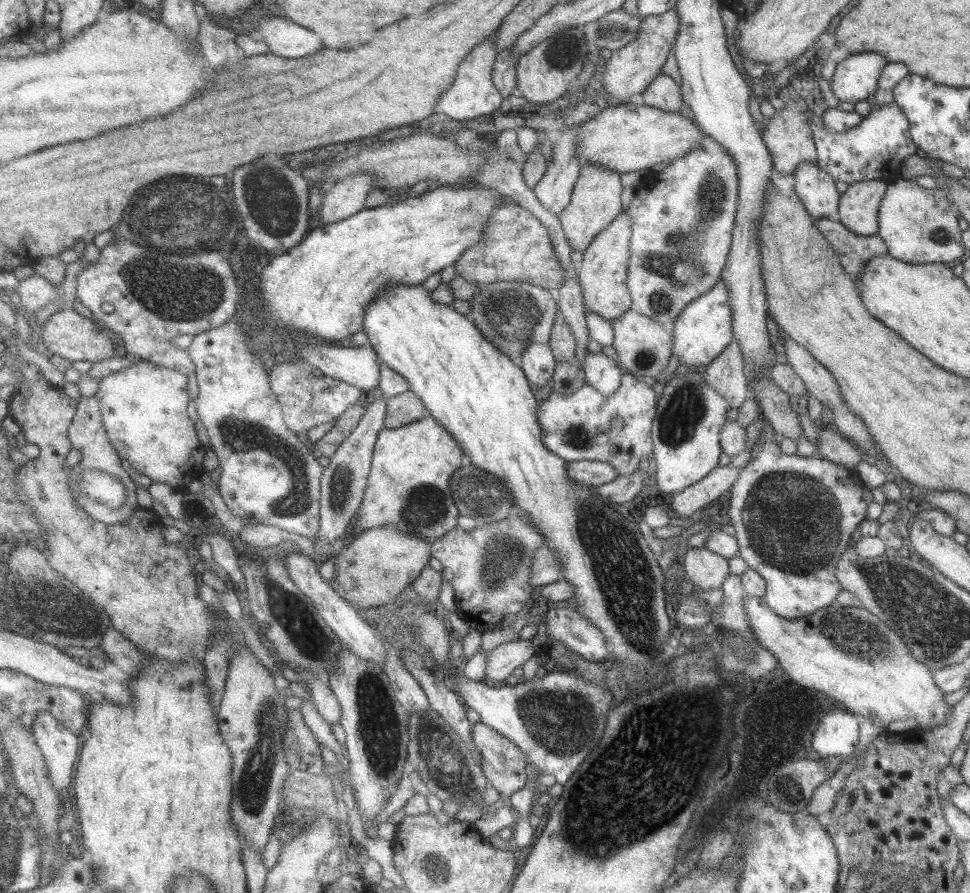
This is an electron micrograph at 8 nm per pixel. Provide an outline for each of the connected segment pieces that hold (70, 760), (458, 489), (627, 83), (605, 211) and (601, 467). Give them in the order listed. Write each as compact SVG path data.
M48 712L35 717L32 731L45 755L53 788L63 794L75 782L75 764L78 765L82 750L79 735Z
M466 461L451 475L450 486L460 514L471 517L479 525L505 520L516 510L516 500L507 485L496 474L480 469L471 461Z
M675 7L658 15L640 17L636 39L612 51L610 59L604 66L601 86L617 104L629 102L629 96L642 93L651 84L651 80L660 72L669 50L672 50L679 28L678 24L679 19Z
M585 163L582 166L582 173L575 185L573 198L571 199L572 203L559 214L568 241L576 250L582 253L587 250L595 236L601 233L618 216L619 210L621 210L619 194L621 194L621 188L623 187L619 182L618 172L595 163Z
M570 461L567 467L567 474L570 478L586 484L592 488L613 481L617 471L607 462L597 461Z

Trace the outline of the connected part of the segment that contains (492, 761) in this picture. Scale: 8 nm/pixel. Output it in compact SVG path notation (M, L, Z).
M481 720L474 724L472 733L475 746L484 759L482 768L490 784L505 798L511 798L515 792L525 788L529 780L527 766L531 764L531 760L521 747Z

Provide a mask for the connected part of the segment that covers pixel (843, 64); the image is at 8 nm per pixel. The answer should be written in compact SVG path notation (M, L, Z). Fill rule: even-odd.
M879 53L848 54L836 62L830 90L840 101L861 101L877 91L877 79L886 63Z

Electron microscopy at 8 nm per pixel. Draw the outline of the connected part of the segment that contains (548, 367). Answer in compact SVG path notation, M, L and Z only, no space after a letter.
M535 342L527 347L521 366L533 384L543 386L555 377L557 364L558 360L550 343Z

